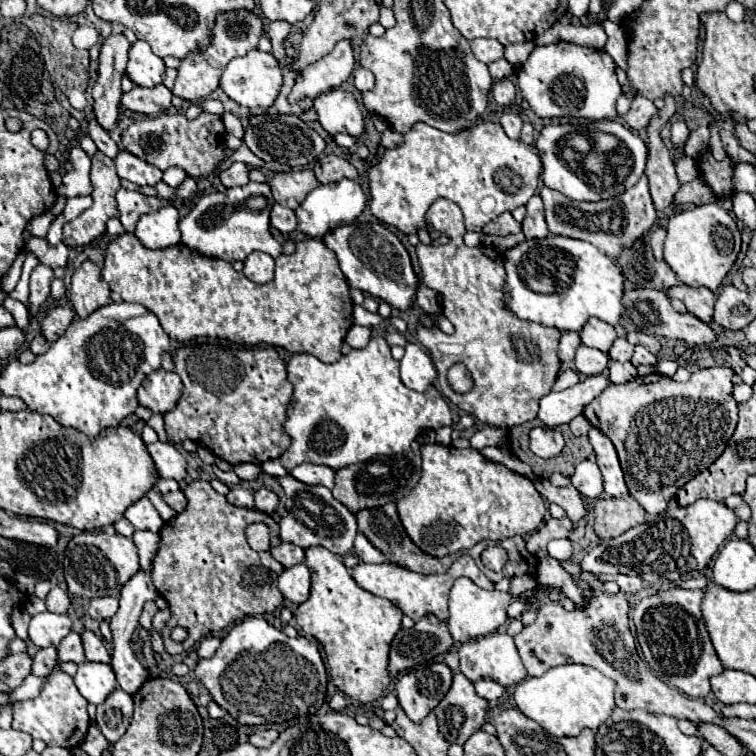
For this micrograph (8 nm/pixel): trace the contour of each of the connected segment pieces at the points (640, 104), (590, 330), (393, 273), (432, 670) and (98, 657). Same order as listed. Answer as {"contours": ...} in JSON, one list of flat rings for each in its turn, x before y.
{"contours":[[[635,97,631,103,631,109,627,111,627,115,623,115,623,123,627,123,631,129,643,129,647,127,649,119,657,115,657,107,653,105,653,101,649,101,647,97]],[[591,317,591,319,583,325,583,329,579,331,579,337,581,337,581,341,583,341,587,347,595,347,595,349,607,353,609,347,613,345,615,337,617,337,617,331,615,331,613,325,603,323,601,319]],[[351,223,337,227,329,235,323,237,327,247,335,251,339,267,349,283,349,287,371,293,377,299,385,299,391,307,399,311,407,311,415,299,415,291,419,287,419,277,411,267,411,259,403,247,403,243,381,223]],[[433,663,425,669,415,669,399,677,395,691,399,705,411,721,421,721,447,695,453,673,447,663]],[[85,631,81,637,83,637,87,661,97,661,97,663,109,663,111,661,111,655,107,653,103,641,99,637,95,637,95,633]]]}

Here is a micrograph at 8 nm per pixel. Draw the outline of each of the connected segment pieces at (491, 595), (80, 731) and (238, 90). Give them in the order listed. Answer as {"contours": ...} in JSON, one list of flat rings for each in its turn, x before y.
{"contours":[[[459,577,453,587,451,587,451,595,449,595,449,621,447,627,453,635,455,641,459,643,467,643,475,637,483,637,489,635,493,631,497,631,501,625,505,625,507,621,507,605,511,603,511,595,501,593,501,591,485,591,479,589,471,579,467,577]],[[57,667,49,675,49,681,39,697,19,701,13,705,13,729,29,733,33,739,43,739,49,747,57,745,71,749,79,745,87,735,87,727,89,727,87,701,79,695,77,687,73,685,73,677,61,673]],[[253,49,243,57,231,59,221,77,221,89,235,103,239,103,241,107,247,107,251,111,257,111,257,113,267,111,275,103,281,85,283,85,283,75,281,75,277,59,271,53,263,53,259,49]]]}

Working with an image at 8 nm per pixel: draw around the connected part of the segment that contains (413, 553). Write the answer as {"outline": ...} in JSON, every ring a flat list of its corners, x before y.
{"outline":[[387,503,385,507,377,507,377,509,363,509,357,513,357,523,359,523,359,531,385,555,389,557,389,561,401,565,401,567,407,567,415,573,423,573,423,575,433,575,433,573,445,573,451,563,455,561,455,555,447,555,443,559,439,557,431,557,427,555,425,551,419,551,419,547,415,547,415,543,405,537,405,531,403,531,403,537,401,537,401,521,399,521,399,515,397,515,397,509,395,509,395,503]]}

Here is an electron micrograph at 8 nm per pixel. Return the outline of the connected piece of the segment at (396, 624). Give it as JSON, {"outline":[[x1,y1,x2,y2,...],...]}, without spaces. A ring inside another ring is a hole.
{"outline":[[325,547,305,549,305,565,311,571,311,597,297,609,297,625,303,633,315,637,323,645,331,681,339,691,359,703,377,701,391,681,387,659,389,645,401,629,401,609,389,599,361,589,349,575,343,561]]}

